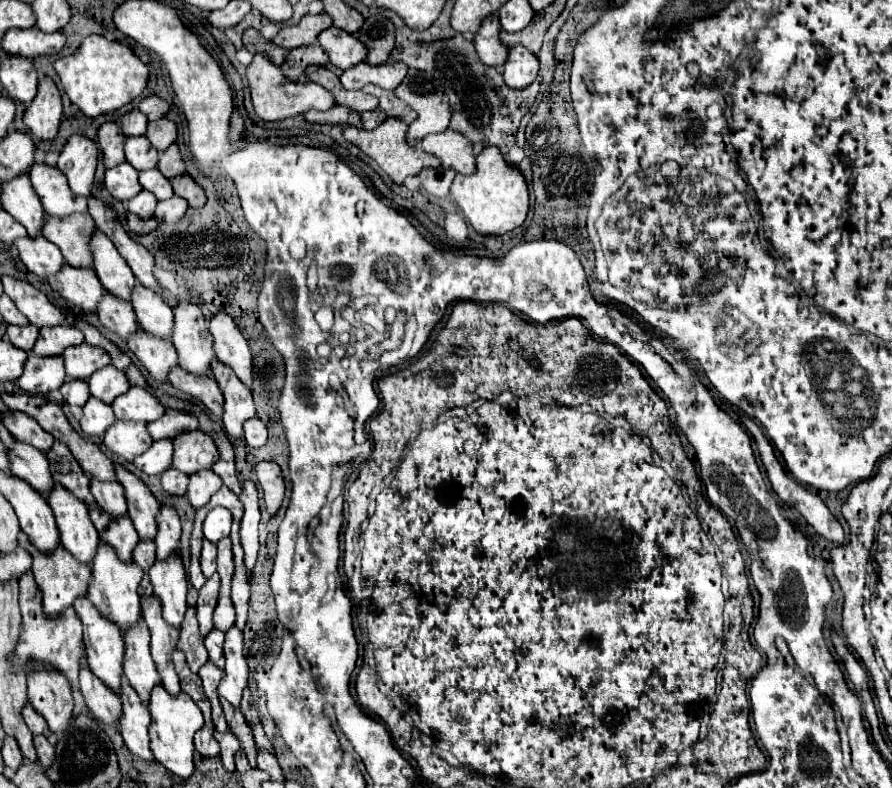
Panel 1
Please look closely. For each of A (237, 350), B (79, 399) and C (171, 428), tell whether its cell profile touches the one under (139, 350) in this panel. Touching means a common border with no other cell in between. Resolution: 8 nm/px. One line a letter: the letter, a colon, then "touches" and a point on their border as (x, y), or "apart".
A: apart
B: apart
C: apart

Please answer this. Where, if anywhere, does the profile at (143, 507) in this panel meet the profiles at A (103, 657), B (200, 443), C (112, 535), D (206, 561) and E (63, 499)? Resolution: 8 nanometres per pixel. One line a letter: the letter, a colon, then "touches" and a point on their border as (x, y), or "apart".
A: apart
B: apart
C: touches (134, 527)
D: apart
E: apart

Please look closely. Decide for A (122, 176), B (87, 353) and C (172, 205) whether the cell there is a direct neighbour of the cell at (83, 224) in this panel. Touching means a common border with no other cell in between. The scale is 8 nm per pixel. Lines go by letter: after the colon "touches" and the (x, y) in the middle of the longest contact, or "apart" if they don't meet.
A: apart
B: apart
C: apart

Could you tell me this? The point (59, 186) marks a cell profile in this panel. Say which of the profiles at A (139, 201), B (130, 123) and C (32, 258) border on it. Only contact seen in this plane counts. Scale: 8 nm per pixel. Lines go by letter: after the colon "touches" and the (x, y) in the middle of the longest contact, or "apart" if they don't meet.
A: apart
B: apart
C: apart

